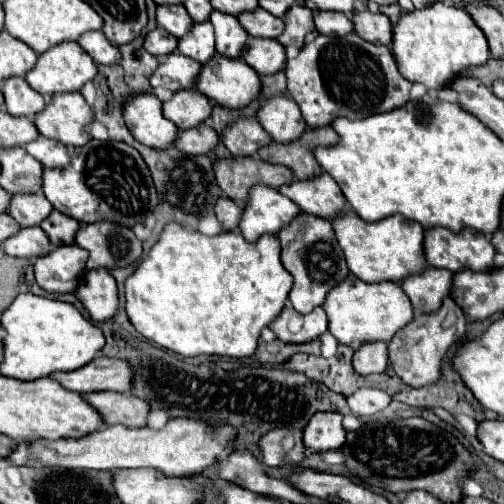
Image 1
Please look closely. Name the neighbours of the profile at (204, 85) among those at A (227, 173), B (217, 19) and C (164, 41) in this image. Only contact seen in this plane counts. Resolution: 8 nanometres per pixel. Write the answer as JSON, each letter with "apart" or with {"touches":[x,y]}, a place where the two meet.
{"A":"apart","B":{"touches":[227,56]},"C":"apart"}

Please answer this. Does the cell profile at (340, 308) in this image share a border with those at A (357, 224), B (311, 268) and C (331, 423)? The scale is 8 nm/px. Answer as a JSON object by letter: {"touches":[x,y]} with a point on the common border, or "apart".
{"A":{"touches":[373,282]},"B":{"touches":[332,288]},"C":"apart"}

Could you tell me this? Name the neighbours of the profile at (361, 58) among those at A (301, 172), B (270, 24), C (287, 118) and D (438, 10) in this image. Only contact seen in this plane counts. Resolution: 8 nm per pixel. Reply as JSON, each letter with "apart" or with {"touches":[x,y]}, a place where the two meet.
{"A":{"touches":[319,127]},"B":"apart","C":{"touches":[299,109]},"D":{"touches":[397,67]}}

